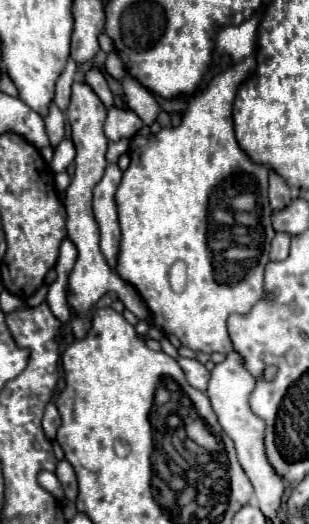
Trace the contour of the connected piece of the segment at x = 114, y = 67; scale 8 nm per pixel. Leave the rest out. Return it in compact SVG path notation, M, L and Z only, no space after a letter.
M110 52L108 58L106 58L106 72L114 78L114 80L122 80L124 74L126 74L126 68L120 60L120 56L116 52Z

